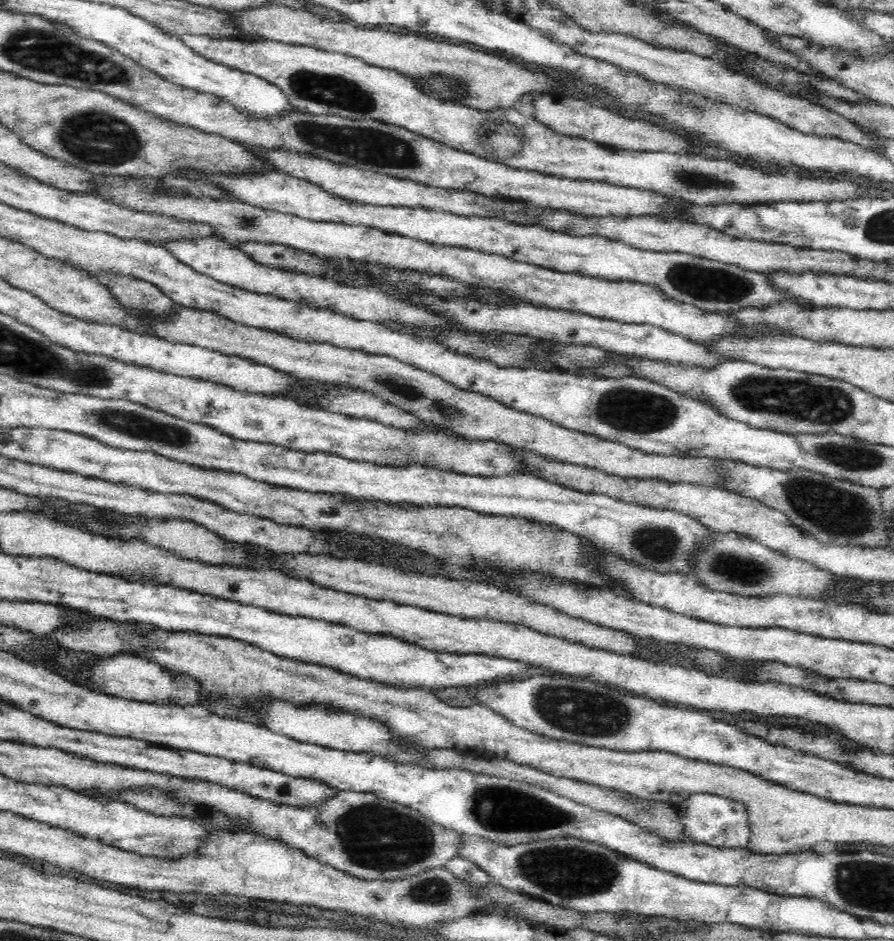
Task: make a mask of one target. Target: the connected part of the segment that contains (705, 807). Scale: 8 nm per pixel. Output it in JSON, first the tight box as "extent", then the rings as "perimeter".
{"extent":[679,794,751,849],"perimeter":[[[692,794],[688,801],[682,802],[679,806],[681,812],[681,822],[694,843],[703,843],[710,846],[730,847],[747,849],[751,834],[749,815],[746,806],[715,794]]]}

